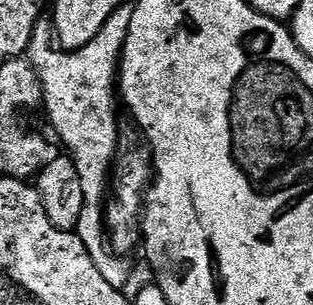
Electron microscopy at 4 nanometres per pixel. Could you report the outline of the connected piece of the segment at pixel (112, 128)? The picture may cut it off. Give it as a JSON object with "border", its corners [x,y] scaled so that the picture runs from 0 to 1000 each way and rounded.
{"border":[[[137,52],[109,85],[105,131],[83,184],[131,269],[141,361],[150,361],[182,446],[252,567],[268,682],[259,685],[240,764],[268,787],[268,813],[281,813],[281,839],[294,839],[307,879],[319,879],[319,905],[332,905],[345,931],[390,944],[415,911],[415,885],[403,875],[406,849],[371,839],[351,816],[332,711],[348,574],[377,498],[377,420],[361,367],[371,308],[358,302],[371,269],[351,259],[351,210],[300,210],[319,190],[313,157],[278,157],[272,148],[262,161],[201,167],[169,164],[166,144],[169,75],[157,56]]]}

